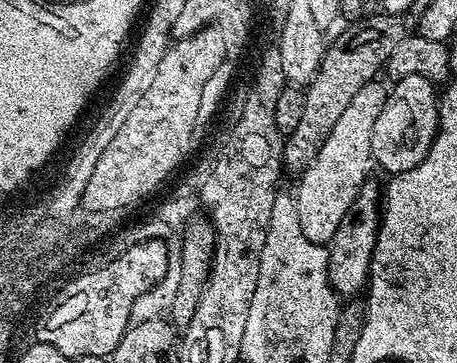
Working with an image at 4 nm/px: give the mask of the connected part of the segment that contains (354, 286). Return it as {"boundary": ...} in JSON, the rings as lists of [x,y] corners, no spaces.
{"boundary":[[[368,182],[360,190],[356,202],[348,206],[348,214],[340,221],[336,234],[328,242],[330,254],[330,284],[342,298],[354,298],[367,287],[370,274],[370,259],[378,245],[378,229],[382,223],[384,192],[374,182]]]}

